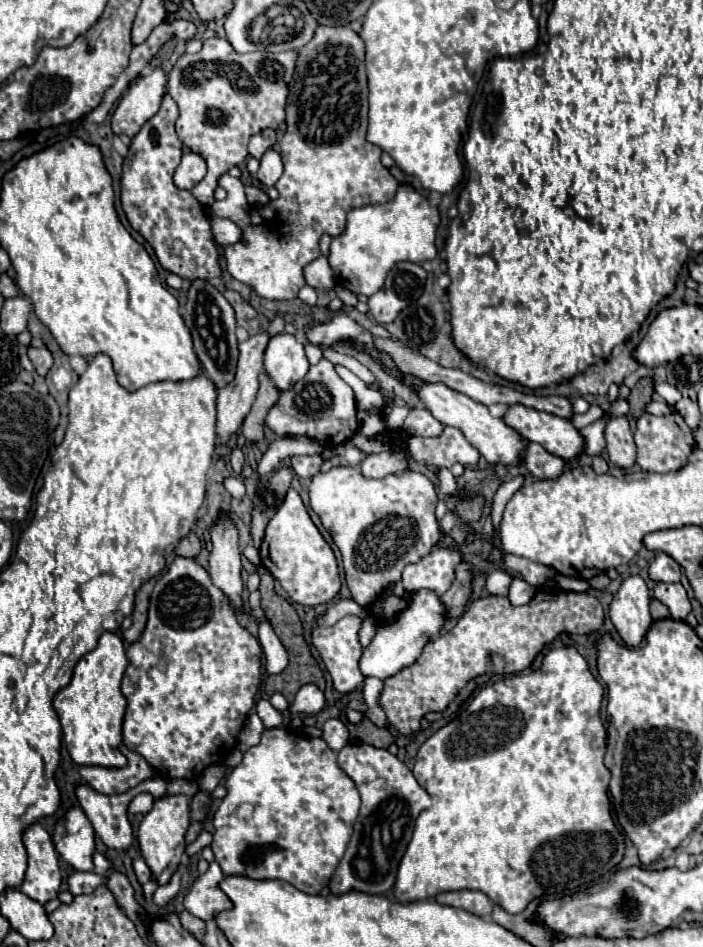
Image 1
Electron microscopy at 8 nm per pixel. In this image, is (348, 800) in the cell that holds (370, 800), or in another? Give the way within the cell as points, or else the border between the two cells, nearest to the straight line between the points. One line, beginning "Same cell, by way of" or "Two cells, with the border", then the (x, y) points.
Two cells, with the border (331, 878), (341, 858), (344, 856), (347, 844), (351, 839), (361, 803), (360, 794), (355, 786), (355, 782), (337, 764), (337, 753)

